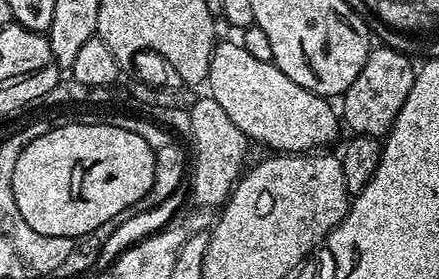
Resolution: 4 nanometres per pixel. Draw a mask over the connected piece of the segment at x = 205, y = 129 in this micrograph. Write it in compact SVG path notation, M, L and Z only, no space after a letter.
M209 94L200 95L196 99L189 110L189 116L191 116L189 152L193 157L193 163L189 168L191 196L203 207L200 209L211 210L207 208L215 207L218 209L227 203L227 197L231 195L235 185L239 183L239 177L245 171L249 141L245 133L237 130L237 126L233 126L229 114L225 114L225 110L221 110L221 105Z

